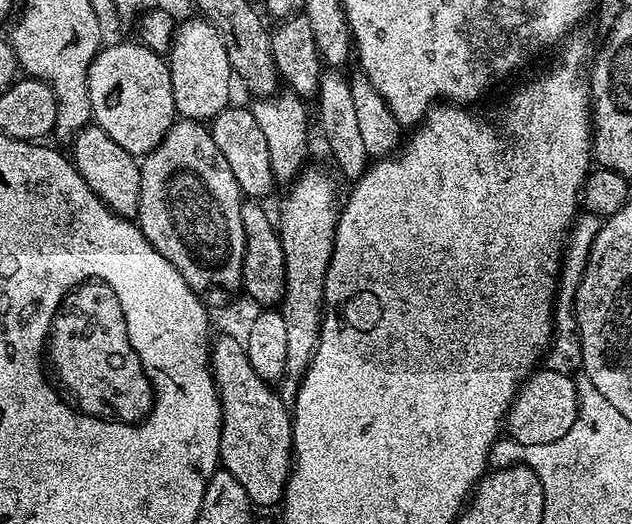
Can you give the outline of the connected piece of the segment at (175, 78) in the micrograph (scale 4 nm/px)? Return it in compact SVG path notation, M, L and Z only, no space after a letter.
M203 17L195 18L188 19L185 23L183 20L179 24L166 62L170 69L170 85L174 85L174 105L177 112L186 119L211 121L215 119L218 112L229 106L228 94L232 91L234 76L230 65L230 57L226 53L224 38L220 36L218 29L214 29L214 25Z

